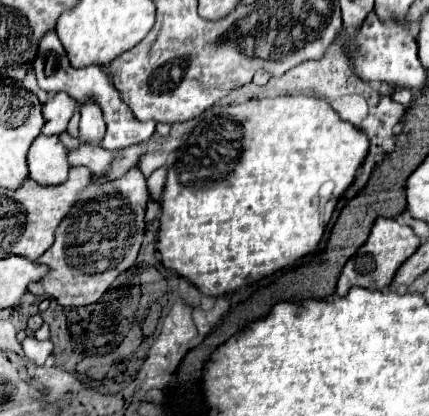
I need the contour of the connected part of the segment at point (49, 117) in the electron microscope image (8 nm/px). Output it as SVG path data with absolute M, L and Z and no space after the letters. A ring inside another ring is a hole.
M64 92L50 96L50 100L42 108L42 116L46 120L42 134L46 134L46 136L62 134L76 108L78 108L78 102L72 100L70 96L66 96Z

